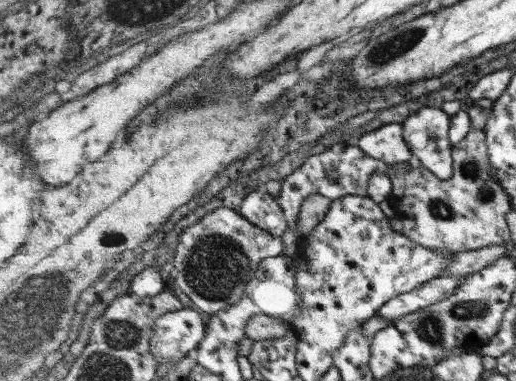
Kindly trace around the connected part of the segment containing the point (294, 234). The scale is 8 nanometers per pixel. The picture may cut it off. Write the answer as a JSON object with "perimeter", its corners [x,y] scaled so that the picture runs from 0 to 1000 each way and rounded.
{"perimeter":[[[607,509],[591,522],[591,530],[585,533],[578,591],[572,591],[570,601],[558,601],[547,617],[547,630],[556,648],[554,669],[572,669],[572,638],[583,622],[601,614],[630,575],[643,535],[645,525],[630,512]]]}

